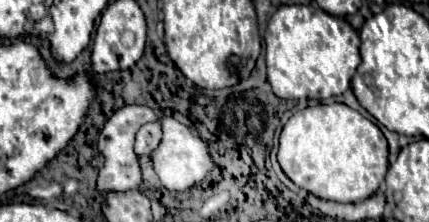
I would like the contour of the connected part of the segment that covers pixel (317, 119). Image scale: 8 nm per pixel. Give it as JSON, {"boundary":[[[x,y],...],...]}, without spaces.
{"boundary":[[[317,104],[295,112],[279,136],[277,160],[287,178],[309,194],[335,202],[361,202],[377,192],[389,168],[387,140],[377,124],[347,104]]]}

